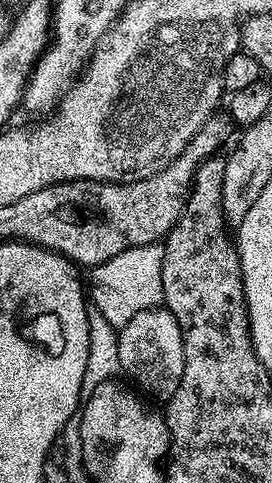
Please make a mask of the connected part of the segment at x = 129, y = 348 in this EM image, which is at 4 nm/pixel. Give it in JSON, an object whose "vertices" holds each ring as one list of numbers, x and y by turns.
{"vertices":[[156,306,141,310,141,314,133,314,127,325,118,329,119,366,141,388,148,397,170,399,180,385,181,375,185,370,185,350,181,338,181,326,177,326,177,318,165,306]]}

